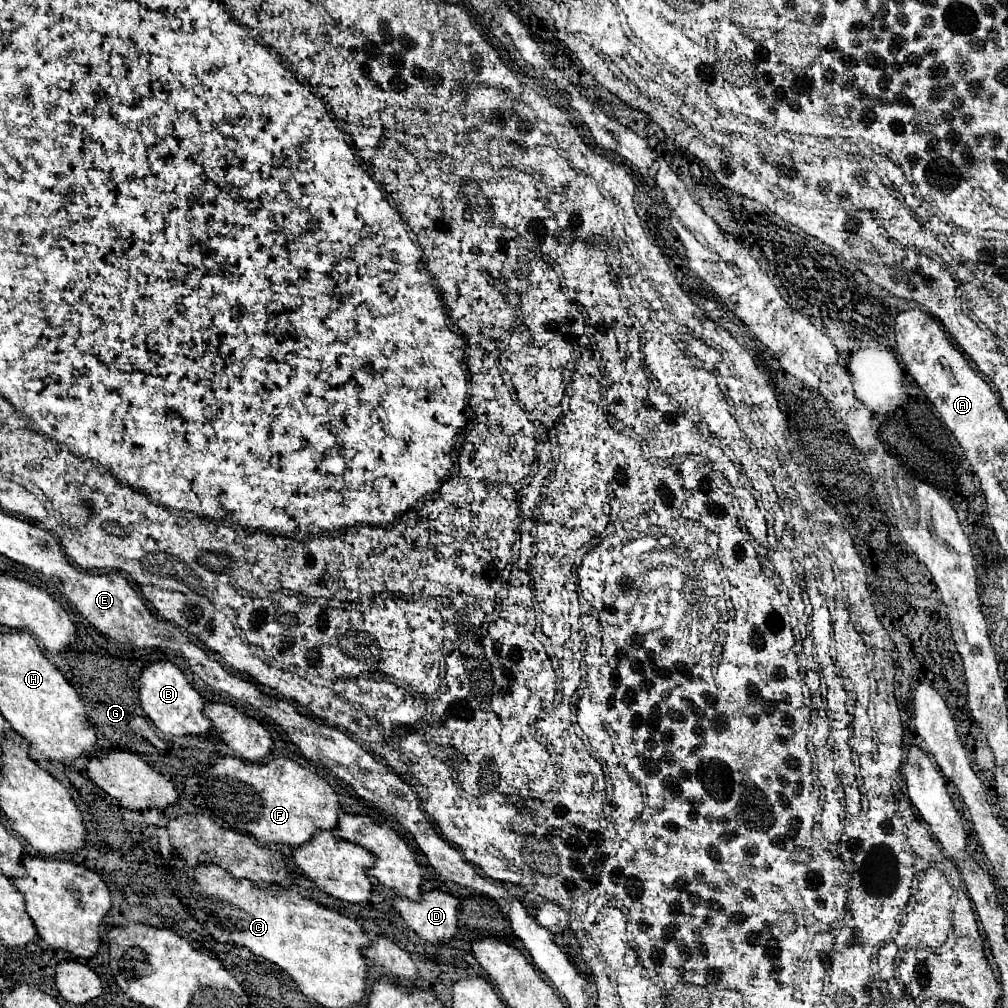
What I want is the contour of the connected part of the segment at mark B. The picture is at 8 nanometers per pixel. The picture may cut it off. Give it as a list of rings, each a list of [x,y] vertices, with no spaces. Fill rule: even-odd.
[[[157,660],[149,664],[139,678],[139,700],[145,710],[145,714],[157,724],[157,728],[163,734],[171,736],[199,736],[207,734],[211,730],[211,720],[205,718],[203,710],[207,706],[207,700],[187,682],[183,670],[179,670],[169,660]]]

